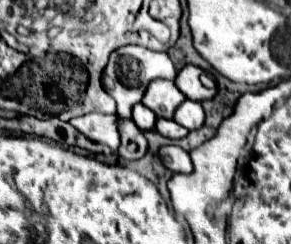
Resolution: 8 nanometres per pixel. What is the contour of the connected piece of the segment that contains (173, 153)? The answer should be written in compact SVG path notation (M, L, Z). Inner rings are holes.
M166 145L166 147L162 147L160 159L162 159L164 167L168 167L174 173L190 173L192 171L190 155L182 147L178 147L178 145Z

